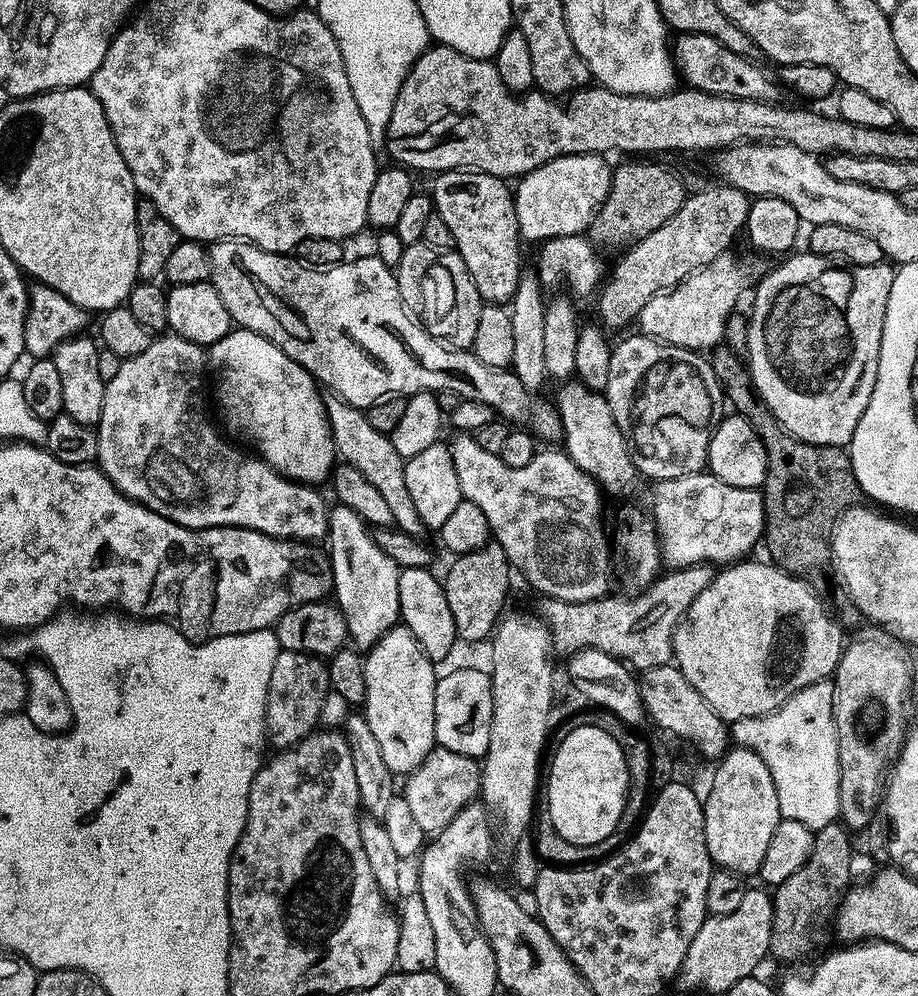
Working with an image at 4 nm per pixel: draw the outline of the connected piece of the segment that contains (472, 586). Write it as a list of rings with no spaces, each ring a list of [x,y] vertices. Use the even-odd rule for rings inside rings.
[[[489,542],[483,548],[468,552],[465,556],[455,557],[451,562],[452,569],[442,576],[442,583],[446,602],[450,605],[450,614],[454,618],[456,635],[461,641],[487,641],[495,632],[505,611],[504,603],[508,600],[508,583],[513,576],[508,556],[500,544]]]

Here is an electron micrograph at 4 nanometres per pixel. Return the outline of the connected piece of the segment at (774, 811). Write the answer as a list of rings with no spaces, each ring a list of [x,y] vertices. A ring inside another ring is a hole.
[[[739,746],[729,747],[728,751],[720,757],[715,768],[716,773],[712,776],[708,797],[705,795],[702,800],[706,850],[717,869],[741,874],[759,873],[762,858],[766,858],[766,849],[770,847],[770,838],[782,819],[778,810],[778,790],[774,790],[774,778],[770,778],[770,770],[766,762],[762,762],[762,758],[758,758],[754,750]]]

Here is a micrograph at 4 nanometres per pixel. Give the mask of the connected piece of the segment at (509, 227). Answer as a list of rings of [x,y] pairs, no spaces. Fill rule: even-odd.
[[[471,170],[441,172],[430,189],[436,211],[450,226],[454,234],[454,248],[459,252],[481,301],[504,304],[511,301],[518,290],[518,278],[522,271],[520,247],[522,241],[516,217],[516,202],[510,188],[499,176]]]

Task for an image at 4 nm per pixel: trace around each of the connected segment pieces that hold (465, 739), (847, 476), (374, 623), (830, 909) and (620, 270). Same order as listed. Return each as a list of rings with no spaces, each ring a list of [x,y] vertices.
[[[456,668],[439,677],[434,694],[434,734],[439,747],[473,758],[483,758],[490,746],[492,678],[487,671]]]
[[[717,346],[711,349],[710,363],[716,380],[720,383],[720,391],[733,404],[735,415],[745,416],[754,426],[758,438],[768,451],[768,473],[764,479],[764,535],[763,543],[768,543],[768,552],[771,563],[783,572],[789,572],[791,576],[799,576],[817,590],[823,590],[828,584],[828,572],[830,576],[830,561],[832,559],[832,527],[836,524],[836,518],[847,508],[859,505],[862,500],[860,484],[852,469],[851,455],[844,448],[831,448],[821,444],[802,442],[794,438],[790,433],[780,427],[774,414],[766,406],[766,402],[752,386],[752,376],[749,374],[741,353],[735,348]]]
[[[333,503],[328,510],[327,555],[332,565],[334,603],[345,616],[348,640],[357,649],[367,650],[400,620],[398,578],[401,568],[375,541],[373,529],[350,506]]]
[[[837,822],[830,826],[822,826],[815,833],[816,841],[810,850],[810,858],[786,882],[775,885],[772,905],[774,906],[774,926],[772,927],[771,955],[785,960],[788,966],[796,966],[799,960],[808,956],[812,948],[811,936],[816,928],[833,919],[834,913],[840,907],[840,897],[850,887],[850,858],[854,845],[849,829],[843,823]]]
[[[716,182],[701,192],[693,192],[685,199],[684,204],[658,230],[646,234],[640,240],[635,241],[627,249],[628,253],[612,268],[612,273],[607,273],[600,292],[600,316],[603,327],[608,330],[620,328],[639,317],[642,306],[650,302],[650,298],[658,292],[666,292],[681,280],[685,280],[691,272],[697,272],[702,266],[714,262],[714,258],[725,255],[736,235],[741,235],[742,229],[748,223],[748,206],[750,197],[747,192],[738,190],[727,182]]]

